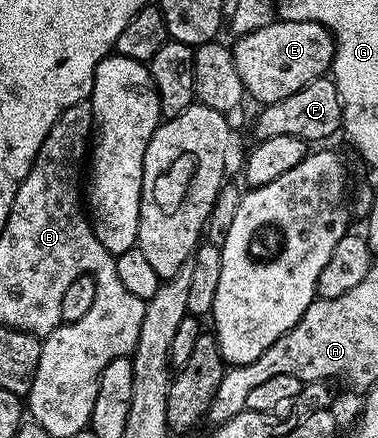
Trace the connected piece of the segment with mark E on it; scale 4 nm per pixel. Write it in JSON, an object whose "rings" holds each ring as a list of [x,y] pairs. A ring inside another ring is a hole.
{"rings":[[[279,18],[262,26],[262,30],[239,37],[235,43],[231,45],[234,66],[238,66],[245,93],[251,99],[253,96],[260,106],[282,102],[282,98],[298,94],[302,86],[321,79],[331,69],[336,53],[336,40],[326,26]]]}

